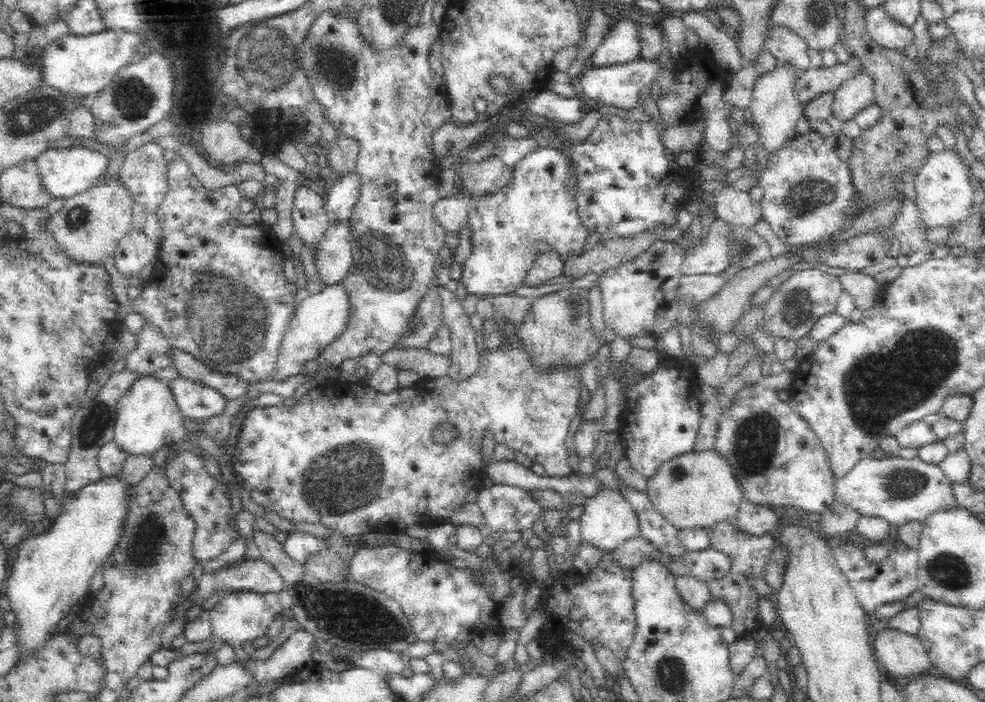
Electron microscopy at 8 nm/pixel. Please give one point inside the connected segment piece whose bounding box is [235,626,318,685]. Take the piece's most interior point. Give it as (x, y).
(298, 649)

